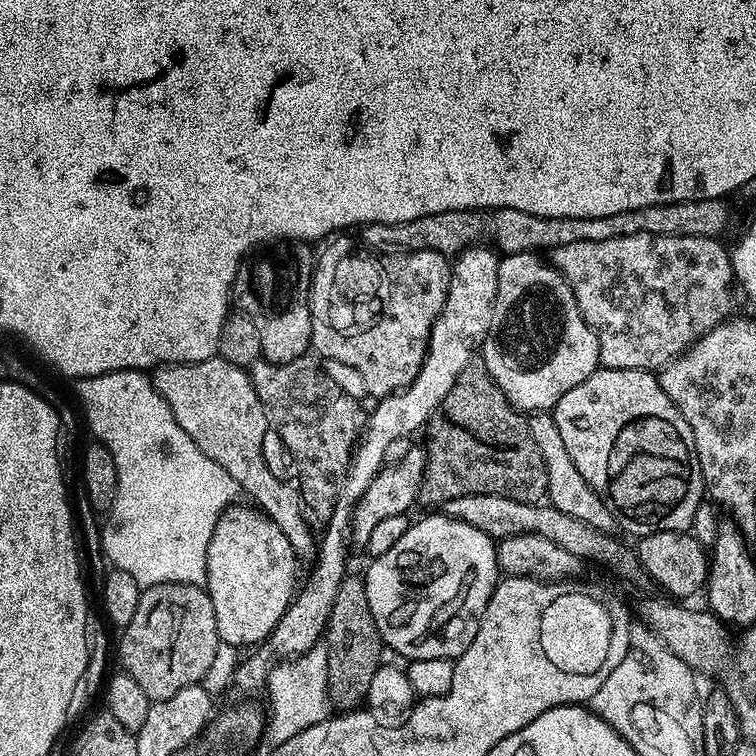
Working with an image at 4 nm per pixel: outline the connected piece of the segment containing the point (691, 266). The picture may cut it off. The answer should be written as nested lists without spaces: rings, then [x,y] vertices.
[[[630,234],[622,238],[606,238],[606,242],[570,242],[570,246],[551,249],[550,263],[560,271],[564,281],[572,288],[572,298],[582,314],[582,318],[594,330],[600,343],[600,363],[606,368],[642,368],[659,370],[671,360],[687,352],[714,326],[733,315],[732,288],[734,289],[734,265],[729,249],[720,245],[719,239],[710,236],[655,236],[654,234]]]

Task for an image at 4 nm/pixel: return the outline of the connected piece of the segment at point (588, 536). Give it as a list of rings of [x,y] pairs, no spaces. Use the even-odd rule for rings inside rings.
[[[470,494],[447,500],[442,506],[445,516],[453,516],[455,520],[466,522],[487,536],[499,542],[514,535],[542,535],[556,546],[567,550],[583,562],[598,562],[618,579],[638,588],[649,587],[650,581],[639,562],[639,553],[616,539],[611,533],[598,530],[582,518],[574,518],[570,514],[562,514],[562,510],[549,506],[547,503],[527,504],[510,498],[502,498],[494,494]]]

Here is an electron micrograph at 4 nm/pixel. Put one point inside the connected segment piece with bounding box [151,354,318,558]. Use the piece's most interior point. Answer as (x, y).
(215, 402)

